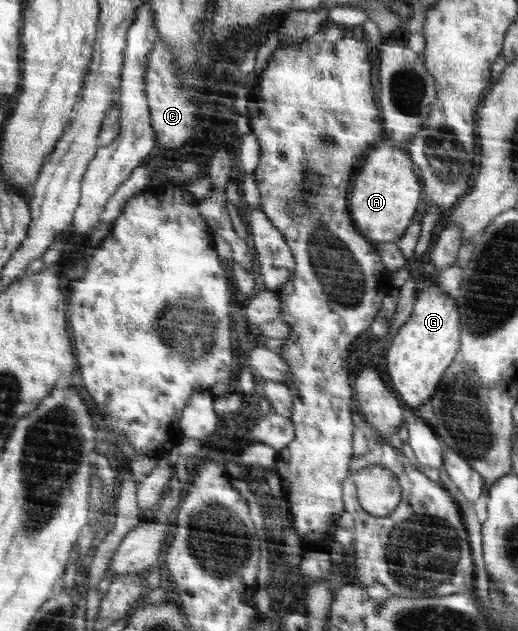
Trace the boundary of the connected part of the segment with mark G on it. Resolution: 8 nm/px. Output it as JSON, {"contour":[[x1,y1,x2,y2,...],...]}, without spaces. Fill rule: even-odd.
{"contour":[[434,282,428,288,419,289,410,318,398,329,385,352,390,384,412,410,435,396,446,370,458,354,460,331,455,297,442,292]]}

